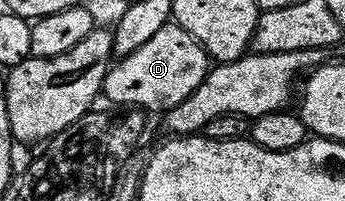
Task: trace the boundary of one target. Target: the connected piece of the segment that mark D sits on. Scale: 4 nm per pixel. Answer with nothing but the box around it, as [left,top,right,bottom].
[103,22,209,114]

